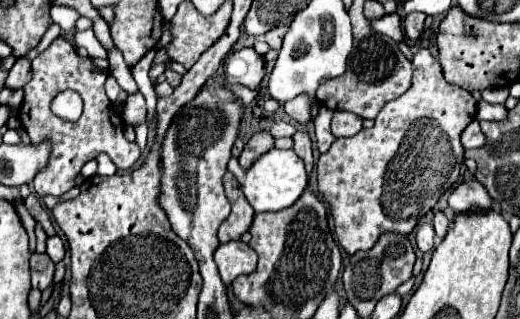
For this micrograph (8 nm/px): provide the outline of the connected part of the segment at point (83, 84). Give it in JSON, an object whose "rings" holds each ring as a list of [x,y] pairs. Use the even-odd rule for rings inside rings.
{"rings":[[[61,36],[57,40],[53,40],[51,46],[33,60],[33,78],[23,88],[25,100],[23,100],[23,106],[19,108],[19,122],[23,124],[27,136],[31,138],[33,144],[39,144],[43,140],[47,140],[51,144],[51,154],[49,154],[47,166],[43,170],[39,170],[39,174],[33,180],[35,192],[39,196],[65,194],[69,188],[75,186],[75,180],[81,174],[81,168],[85,166],[85,162],[97,158],[99,152],[109,154],[119,170],[131,170],[133,164],[139,160],[141,150],[137,148],[135,142],[129,142],[123,136],[125,124],[123,124],[121,116],[113,108],[109,114],[109,98],[103,88],[105,80],[107,80],[107,72],[97,70],[89,58],[79,58],[73,44],[69,44]],[[69,88],[75,90],[83,98],[83,104],[85,104],[83,114],[77,122],[59,120],[49,108],[51,100],[61,90],[69,90]]]}

